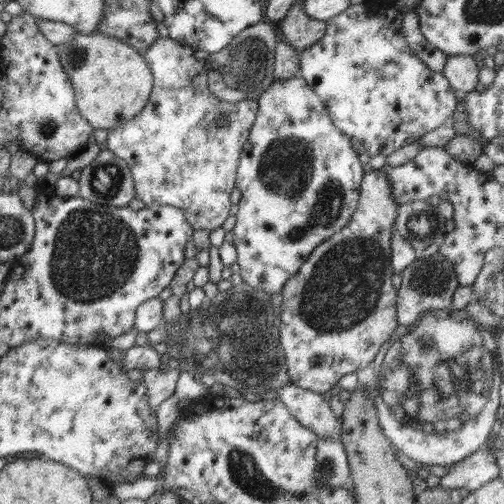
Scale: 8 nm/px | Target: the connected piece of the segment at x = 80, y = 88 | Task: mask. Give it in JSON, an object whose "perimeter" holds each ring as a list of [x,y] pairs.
{"perimeter":[[[77,32],[68,44],[58,46],[57,53],[64,74],[72,82],[78,113],[92,129],[110,131],[135,118],[148,104],[154,78],[143,55],[132,45],[111,35]]]}

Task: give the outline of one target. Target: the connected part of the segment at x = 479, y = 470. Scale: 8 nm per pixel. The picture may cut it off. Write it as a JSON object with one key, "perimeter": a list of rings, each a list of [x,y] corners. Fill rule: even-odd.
{"perimeter":[[[484,444],[476,452],[450,465],[448,472],[440,477],[439,485],[446,489],[466,489],[473,491],[480,486],[497,479],[500,474],[494,448]]]}

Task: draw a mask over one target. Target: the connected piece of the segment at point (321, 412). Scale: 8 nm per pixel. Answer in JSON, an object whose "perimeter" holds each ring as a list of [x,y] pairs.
{"perimeter":[[[290,380],[277,388],[276,392],[289,413],[302,426],[312,430],[318,440],[340,438],[341,441],[341,420],[332,412],[329,400],[322,393],[306,390]]]}

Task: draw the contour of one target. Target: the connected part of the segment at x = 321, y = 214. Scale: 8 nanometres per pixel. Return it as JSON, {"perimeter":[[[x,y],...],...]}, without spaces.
{"perimeter":[[[299,76],[275,80],[257,102],[256,122],[239,156],[236,187],[242,198],[233,210],[236,223],[232,234],[237,250],[236,264],[240,266],[243,282],[272,295],[281,292],[283,284],[296,274],[319,243],[350,222],[358,205],[365,172],[350,140],[336,129],[324,104]]]}

